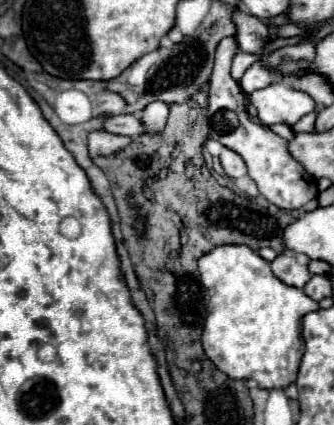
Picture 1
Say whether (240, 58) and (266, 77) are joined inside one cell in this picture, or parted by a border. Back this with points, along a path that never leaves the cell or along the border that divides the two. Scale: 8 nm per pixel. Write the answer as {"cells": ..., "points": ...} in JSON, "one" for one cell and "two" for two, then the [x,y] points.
{"cells":"two","points":[[239,82],[243,78],[245,71],[247,71],[247,69],[249,69],[249,67],[251,67],[253,63],[259,61]]}

